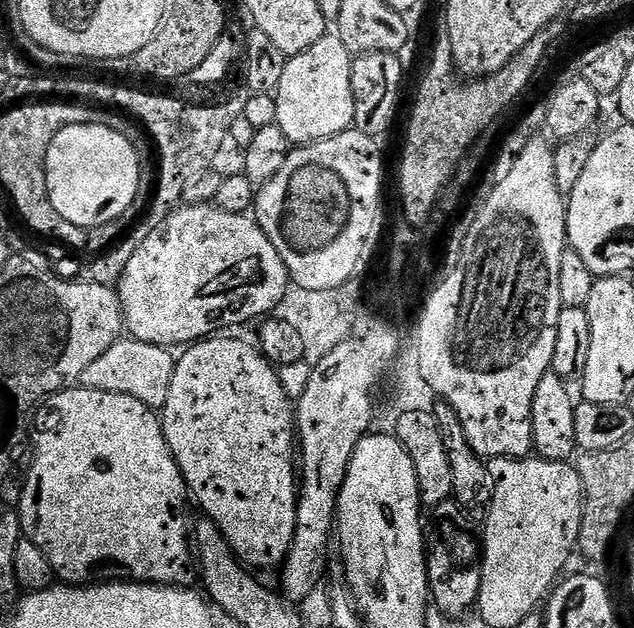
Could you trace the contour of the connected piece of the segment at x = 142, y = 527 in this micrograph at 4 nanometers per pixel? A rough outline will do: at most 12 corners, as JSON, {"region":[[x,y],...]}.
{"region":[[73,385],[18,506],[64,585],[187,587],[161,416]]}

